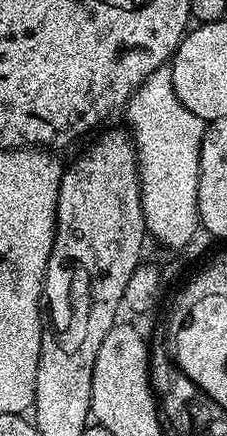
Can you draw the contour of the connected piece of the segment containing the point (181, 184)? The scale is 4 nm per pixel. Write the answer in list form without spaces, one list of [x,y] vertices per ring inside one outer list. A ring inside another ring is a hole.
[[[163,66],[130,96],[124,109],[125,123],[138,149],[138,181],[146,231],[168,248],[186,248],[200,232],[198,183],[200,146],[208,127],[176,98],[169,67]]]

